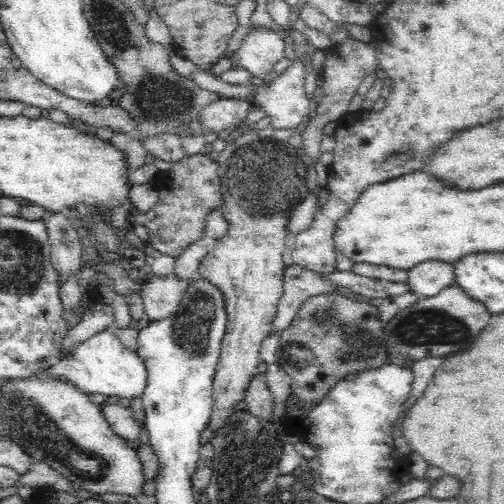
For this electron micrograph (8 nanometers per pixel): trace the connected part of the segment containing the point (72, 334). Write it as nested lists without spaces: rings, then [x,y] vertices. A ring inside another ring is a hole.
[[[95,302],[92,307],[88,308],[81,318],[82,322],[68,332],[68,336],[64,338],[61,352],[68,354],[68,350],[73,348],[73,345],[82,343],[90,339],[94,334],[102,330],[110,330],[114,328],[114,308],[108,304]]]

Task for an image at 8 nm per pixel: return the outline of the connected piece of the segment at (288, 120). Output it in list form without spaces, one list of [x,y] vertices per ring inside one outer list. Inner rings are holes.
[[[293,30],[291,33],[292,42],[295,46],[296,59],[291,61],[290,67],[278,78],[274,79],[266,88],[259,87],[256,82],[257,90],[254,92],[250,101],[254,106],[263,109],[273,129],[280,130],[286,128],[294,130],[303,121],[303,118],[312,110],[312,103],[306,97],[304,91],[305,66],[304,58],[311,58],[312,53],[316,50],[305,38],[300,31]]]

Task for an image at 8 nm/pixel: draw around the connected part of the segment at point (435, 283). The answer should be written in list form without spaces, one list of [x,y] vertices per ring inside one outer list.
[[[436,260],[422,262],[408,271],[404,284],[409,287],[409,293],[419,299],[432,298],[444,288],[455,285],[453,266]]]

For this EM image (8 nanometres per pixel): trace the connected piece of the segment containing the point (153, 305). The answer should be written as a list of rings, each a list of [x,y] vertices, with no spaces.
[[[176,272],[169,276],[143,276],[143,279],[144,286],[142,286],[140,294],[144,304],[144,314],[147,315],[149,320],[160,320],[166,318],[166,316],[175,314],[182,303],[184,294],[186,294],[190,288],[190,282],[193,281],[192,279],[176,277]]]

